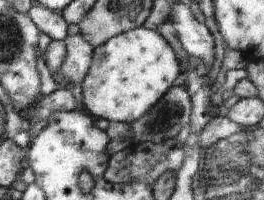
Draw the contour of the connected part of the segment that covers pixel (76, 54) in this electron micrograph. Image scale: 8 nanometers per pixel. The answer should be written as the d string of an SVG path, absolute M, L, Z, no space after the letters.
M70 26L67 36L63 40L66 56L59 72L64 75L68 84L73 86L82 82L89 72L93 60L94 47L80 34L78 26Z

